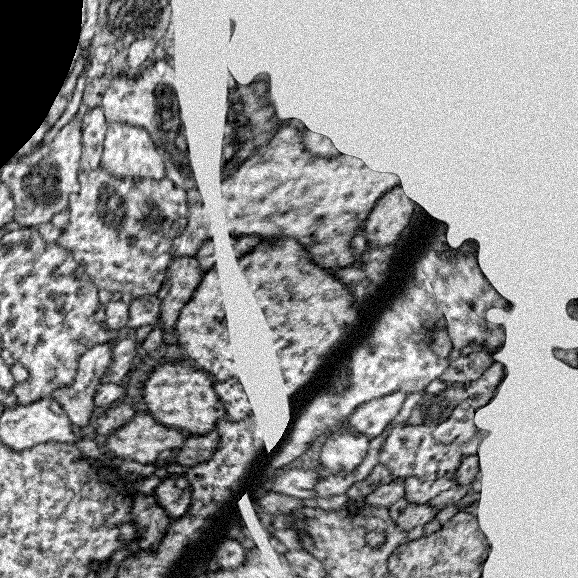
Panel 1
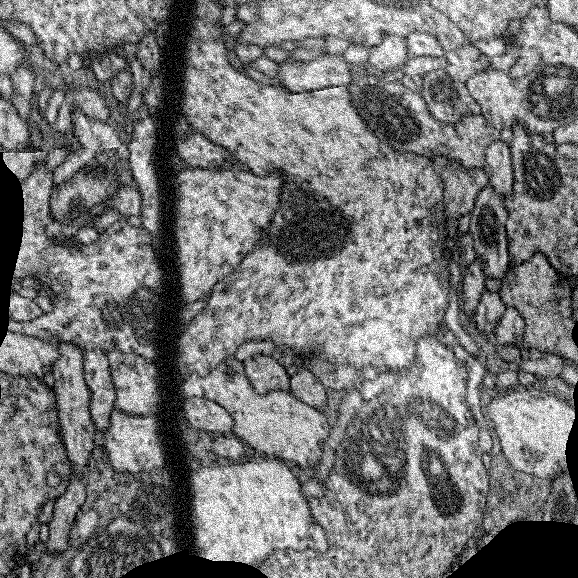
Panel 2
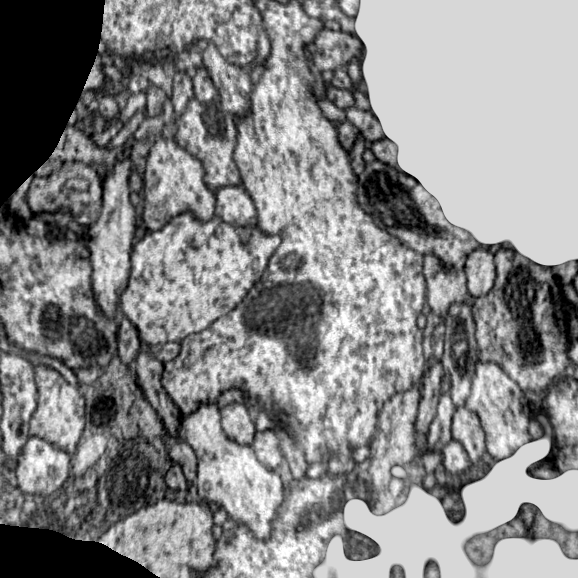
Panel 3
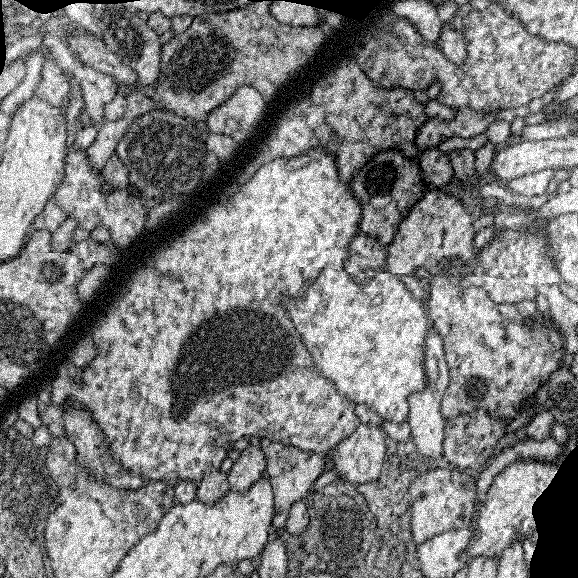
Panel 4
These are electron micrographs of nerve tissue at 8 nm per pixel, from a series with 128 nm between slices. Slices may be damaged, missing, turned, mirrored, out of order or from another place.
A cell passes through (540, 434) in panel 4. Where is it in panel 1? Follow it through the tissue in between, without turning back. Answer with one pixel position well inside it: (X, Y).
(1, 211)

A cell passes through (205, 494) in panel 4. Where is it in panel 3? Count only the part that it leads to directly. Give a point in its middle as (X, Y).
(265, 445)

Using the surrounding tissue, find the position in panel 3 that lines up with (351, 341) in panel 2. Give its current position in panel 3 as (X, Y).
(321, 411)

